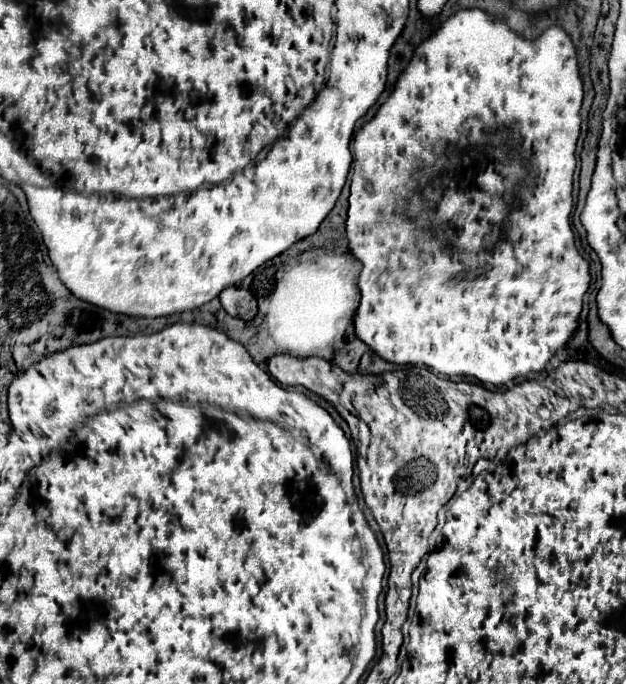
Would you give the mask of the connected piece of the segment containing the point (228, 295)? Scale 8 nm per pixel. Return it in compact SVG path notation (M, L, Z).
M230 287L228 291L220 293L220 303L228 315L238 317L238 319L250 321L258 313L258 303L252 297L252 293L248 293L246 289L240 289L240 287Z

